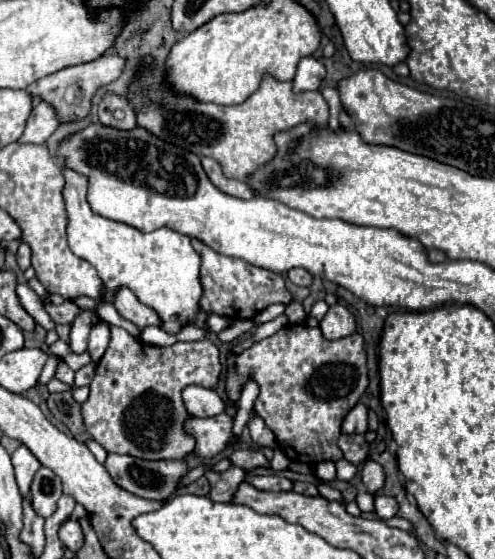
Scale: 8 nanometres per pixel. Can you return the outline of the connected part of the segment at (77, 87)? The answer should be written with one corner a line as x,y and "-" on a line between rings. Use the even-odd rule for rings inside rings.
102,55
96,61
66,67
62,71
56,71
52,75
48,75
46,79
38,79
26,91
32,97
40,97
50,107
54,107
56,117
58,117
60,123
70,123
70,121
78,121
78,119
88,117
88,113
92,109
92,97
96,95
96,91
100,87
104,87
106,83
116,81
120,77
120,73
122,73
122,67
124,67
122,57
118,57
118,55

